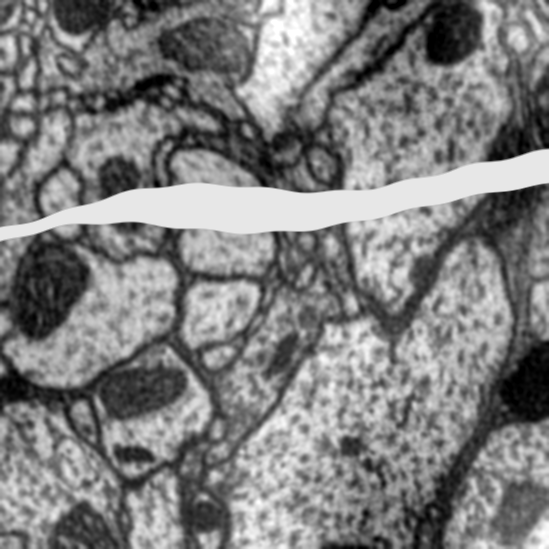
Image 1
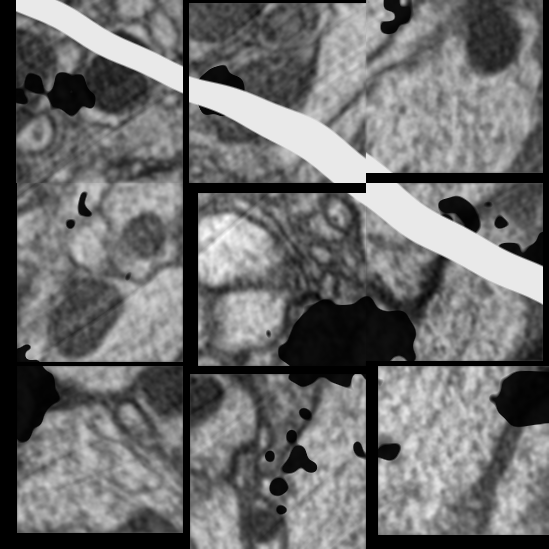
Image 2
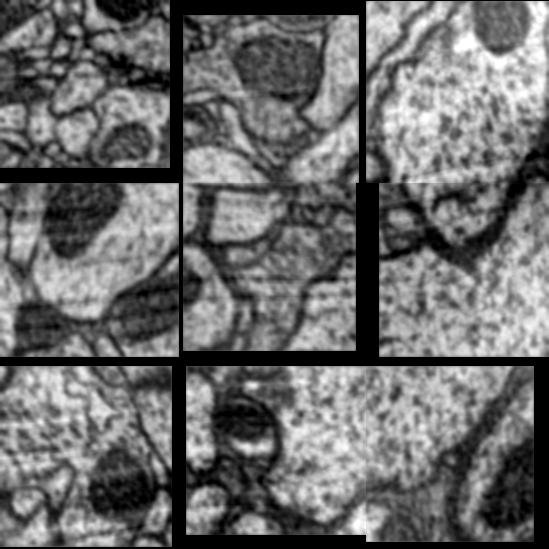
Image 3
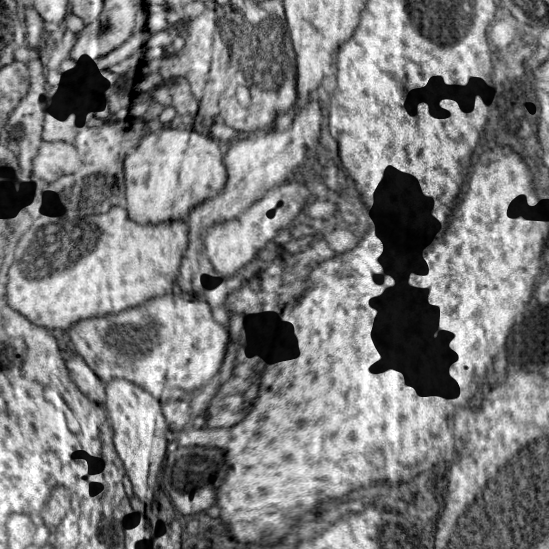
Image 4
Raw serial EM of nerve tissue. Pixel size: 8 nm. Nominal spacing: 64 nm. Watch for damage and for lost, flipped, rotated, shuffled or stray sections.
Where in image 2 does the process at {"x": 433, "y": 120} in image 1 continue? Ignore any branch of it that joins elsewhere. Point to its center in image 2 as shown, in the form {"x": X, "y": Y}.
{"x": 434, "y": 140}

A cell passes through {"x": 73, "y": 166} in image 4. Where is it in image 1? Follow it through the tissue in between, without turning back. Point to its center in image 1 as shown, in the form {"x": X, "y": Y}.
{"x": 60, "y": 199}

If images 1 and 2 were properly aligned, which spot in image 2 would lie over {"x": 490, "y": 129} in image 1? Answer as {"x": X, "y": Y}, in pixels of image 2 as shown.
{"x": 516, "y": 145}

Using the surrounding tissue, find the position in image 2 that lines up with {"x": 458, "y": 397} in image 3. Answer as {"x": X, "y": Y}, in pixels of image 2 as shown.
{"x": 466, "y": 434}

